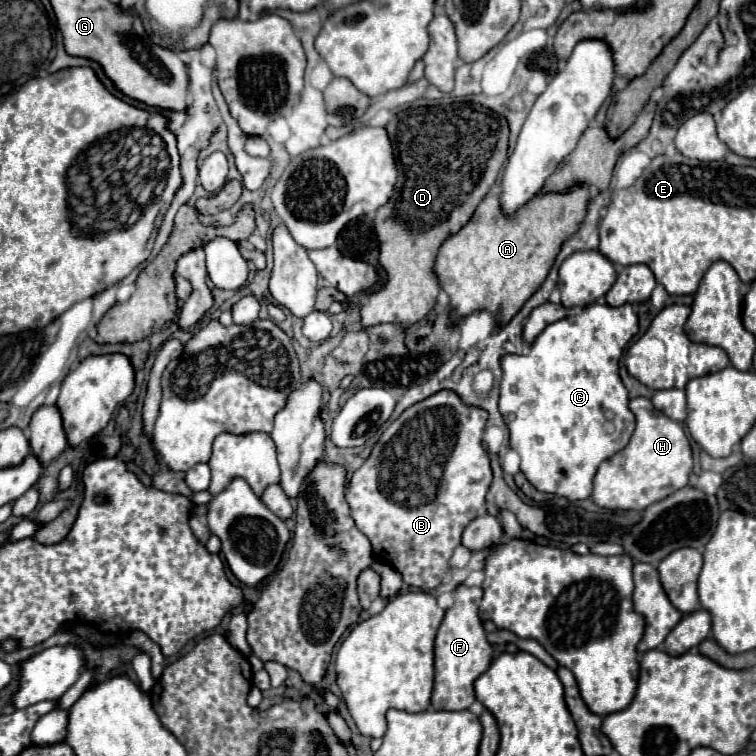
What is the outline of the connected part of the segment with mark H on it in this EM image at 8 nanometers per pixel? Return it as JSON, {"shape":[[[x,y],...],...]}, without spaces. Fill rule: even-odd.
{"shape":[[[646,397],[632,399],[630,411],[636,415],[636,429],[630,443],[610,459],[602,461],[594,475],[592,501],[604,509],[642,511],[686,487],[692,471],[692,449],[682,423],[676,423],[656,411]]]}

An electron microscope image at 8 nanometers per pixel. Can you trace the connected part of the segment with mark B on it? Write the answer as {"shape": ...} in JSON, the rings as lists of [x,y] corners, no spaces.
{"shape":[[[438,391],[436,395],[412,405],[410,409],[406,409],[388,429],[386,433],[380,437],[380,443],[374,445],[372,449],[372,455],[364,461],[364,465],[352,475],[350,483],[348,483],[348,489],[346,489],[346,501],[352,509],[352,517],[356,521],[356,527],[370,539],[372,543],[372,553],[374,553],[374,559],[378,561],[384,561],[388,565],[392,565],[394,569],[398,569],[404,577],[404,583],[412,585],[412,587],[418,587],[418,589],[434,589],[442,583],[444,579],[444,573],[450,569],[450,557],[452,557],[452,551],[460,545],[460,537],[462,537],[462,531],[464,527],[474,519],[478,517],[478,511],[480,507],[484,507],[484,497],[486,497],[486,491],[492,483],[492,469],[490,469],[490,459],[482,447],[482,433],[484,433],[484,427],[486,427],[486,419],[488,419],[488,413],[478,409],[478,407],[468,407],[460,401],[460,397],[452,391]]]}

